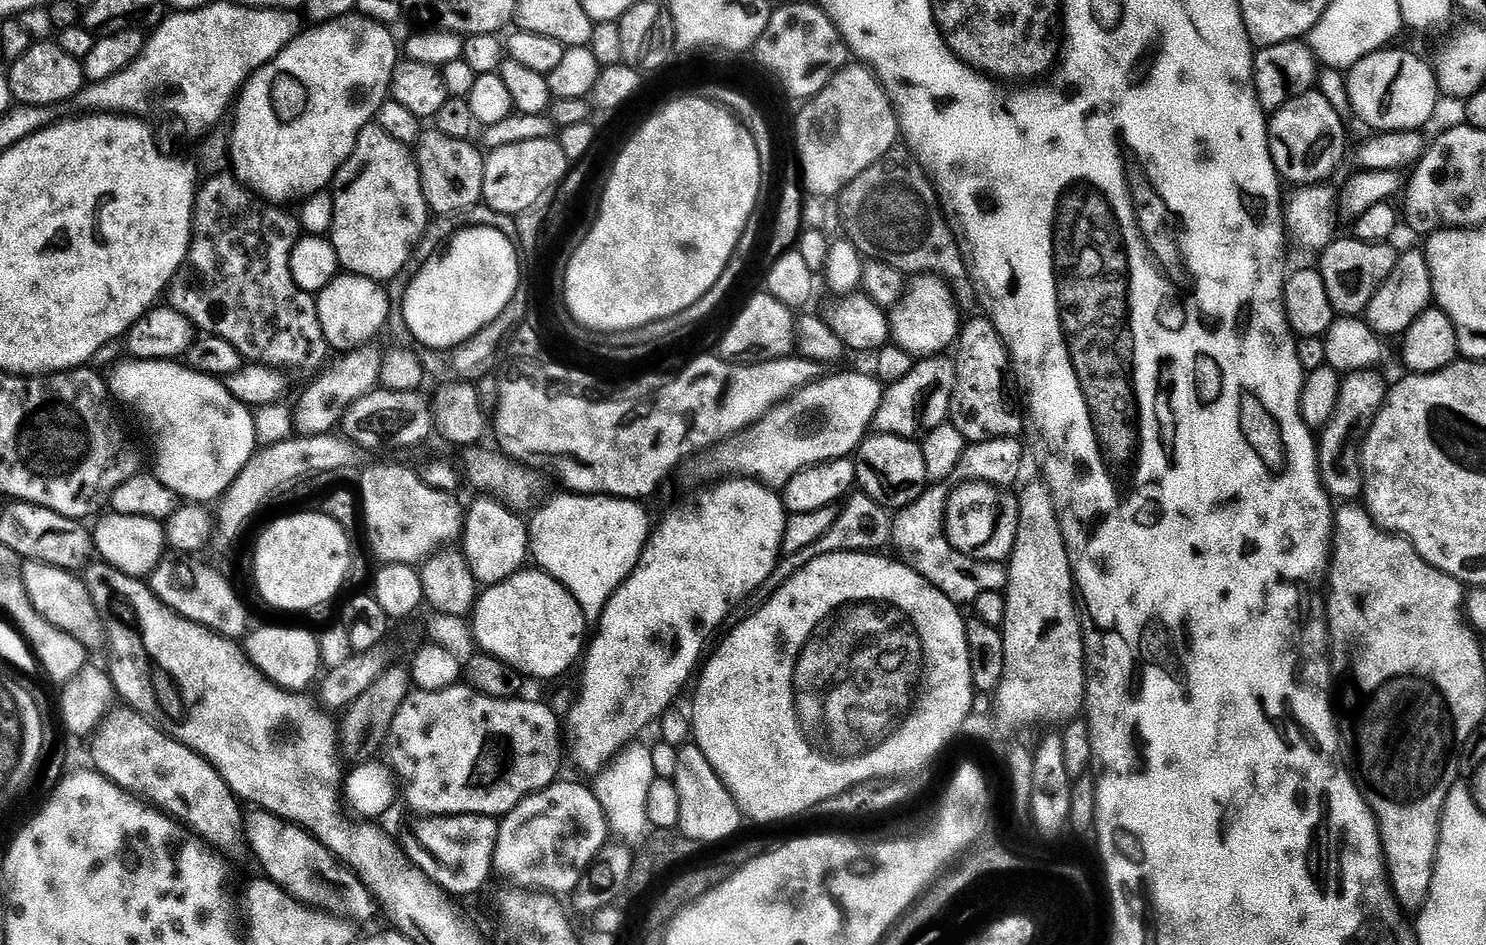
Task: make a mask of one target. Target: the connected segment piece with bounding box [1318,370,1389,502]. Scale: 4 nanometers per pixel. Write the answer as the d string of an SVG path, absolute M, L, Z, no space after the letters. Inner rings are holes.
M1379 371L1349 372L1341 379L1338 402L1331 420L1318 436L1320 481L1329 496L1340 502L1352 502L1363 493L1364 469L1361 452L1364 437L1376 421L1380 407L1388 396L1389 385L1379 376Z

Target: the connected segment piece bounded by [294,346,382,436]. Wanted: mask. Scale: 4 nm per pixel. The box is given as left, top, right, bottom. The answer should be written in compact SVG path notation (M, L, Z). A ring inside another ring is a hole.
M376 346L356 348L353 352L341 355L340 362L332 371L322 375L304 392L304 400L294 405L294 428L300 436L327 436L341 421L342 409L377 391L380 384L381 349Z

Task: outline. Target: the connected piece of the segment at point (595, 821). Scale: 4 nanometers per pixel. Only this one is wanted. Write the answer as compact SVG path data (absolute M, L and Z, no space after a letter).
M557 782L543 788L541 792L525 796L524 801L513 812L499 821L494 868L497 873L505 872L508 876L517 876L515 879L521 885L532 885L553 894L572 894L580 880L585 879L588 869L609 840L608 815L602 810L595 791L589 785L587 788L584 784Z

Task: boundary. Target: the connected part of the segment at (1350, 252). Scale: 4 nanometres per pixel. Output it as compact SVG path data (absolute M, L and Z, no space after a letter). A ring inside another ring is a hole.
M1349 238L1349 240L1340 239L1333 239L1327 245L1329 248L1320 256L1318 271L1322 274L1322 282L1326 282L1326 294L1330 294L1330 302L1334 311L1340 316L1359 317L1367 310L1370 298L1374 298L1374 294L1382 286L1382 282L1386 282L1386 278L1390 278L1398 259L1398 252L1397 249L1392 249L1393 245L1388 242L1371 244L1365 240L1355 238Z

